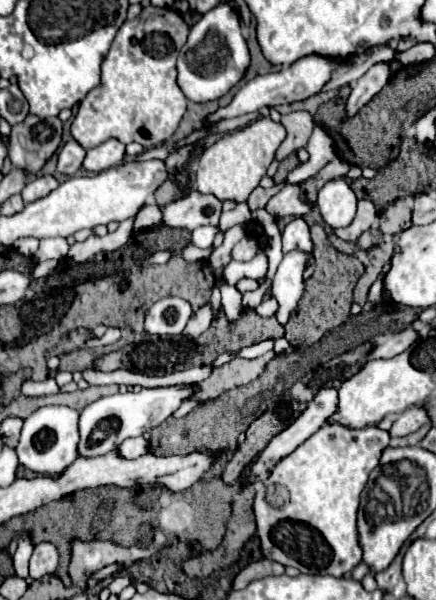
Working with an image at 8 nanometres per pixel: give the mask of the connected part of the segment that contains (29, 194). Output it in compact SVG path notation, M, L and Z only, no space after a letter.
M40 175L34 177L26 187L24 187L24 203L36 201L40 197L46 197L50 191L54 191L60 183L52 175Z

